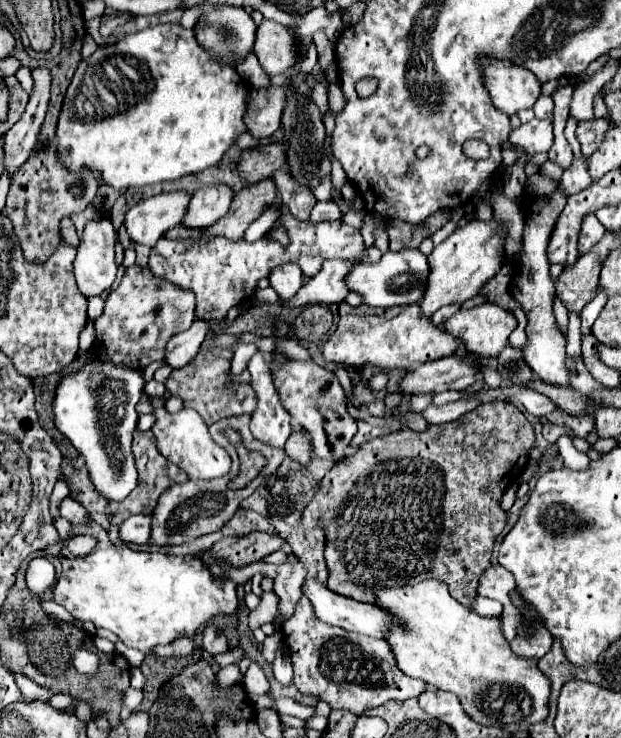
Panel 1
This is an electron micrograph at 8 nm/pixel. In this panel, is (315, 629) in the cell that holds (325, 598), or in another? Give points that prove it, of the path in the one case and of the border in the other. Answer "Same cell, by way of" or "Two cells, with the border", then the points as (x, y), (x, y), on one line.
Two cells, with the border (303, 595), (308, 597), (314, 609), (315, 617), (322, 620), (322, 622), (327, 622), (328, 624), (339, 626), (358, 634), (385, 639)

